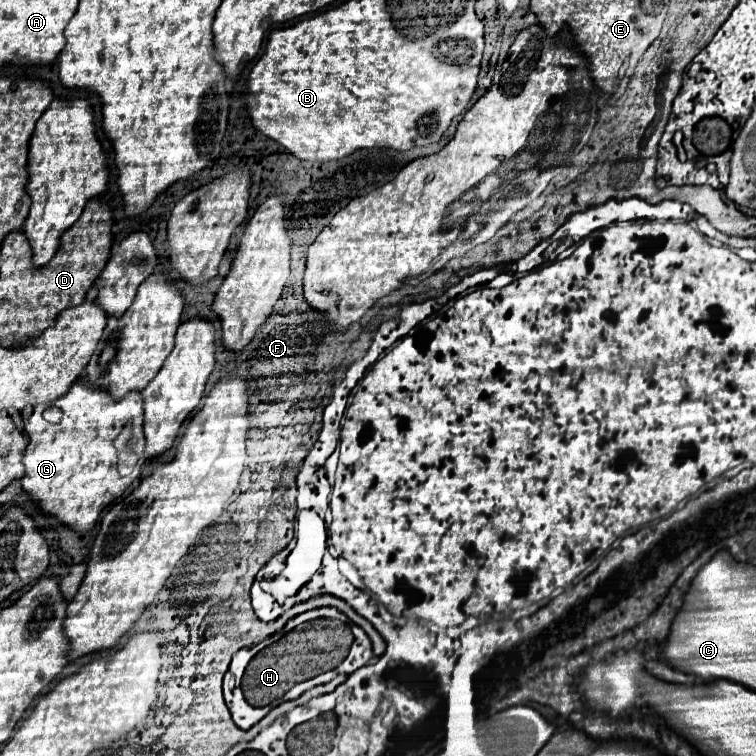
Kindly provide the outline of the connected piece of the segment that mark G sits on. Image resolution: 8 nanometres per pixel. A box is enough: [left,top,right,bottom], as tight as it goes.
[21,378,145,532]

